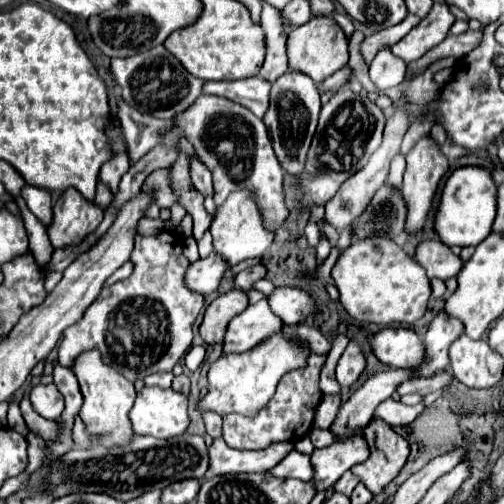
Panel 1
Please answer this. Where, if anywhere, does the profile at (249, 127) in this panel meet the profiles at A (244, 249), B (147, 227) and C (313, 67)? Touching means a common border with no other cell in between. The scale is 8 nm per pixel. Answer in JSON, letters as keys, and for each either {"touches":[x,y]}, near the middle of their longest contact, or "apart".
{"A":{"touches":[255,205]},"B":"apart","C":"apart"}

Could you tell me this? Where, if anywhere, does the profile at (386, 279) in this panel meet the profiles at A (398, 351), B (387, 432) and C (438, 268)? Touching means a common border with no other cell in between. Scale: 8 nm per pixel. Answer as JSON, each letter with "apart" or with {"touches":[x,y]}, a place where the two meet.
{"A":{"touches":[395,325]},"B":"apart","C":{"touches":[423,268]}}

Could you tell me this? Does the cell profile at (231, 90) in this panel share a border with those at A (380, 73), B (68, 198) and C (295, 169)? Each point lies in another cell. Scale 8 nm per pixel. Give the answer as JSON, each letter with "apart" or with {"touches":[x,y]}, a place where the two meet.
{"A":"apart","B":"apart","C":{"touches":[269,101]}}

